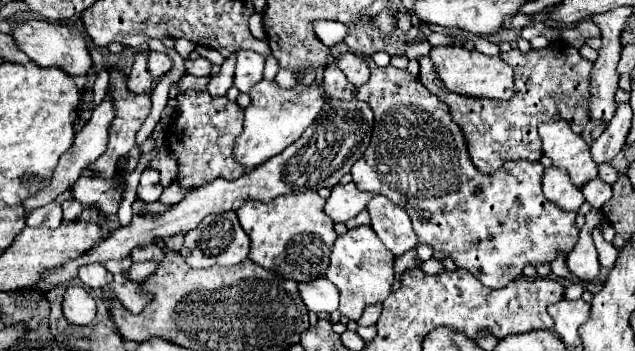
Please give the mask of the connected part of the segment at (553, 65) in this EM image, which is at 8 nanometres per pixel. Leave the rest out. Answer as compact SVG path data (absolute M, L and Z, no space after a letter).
M552 42L548 48L544 50L530 50L530 52L520 52L520 50L508 50L504 54L500 54L500 58L510 64L514 68L514 86L516 86L516 94L512 100L504 102L504 100L474 100L468 96L456 96L454 92L448 92L448 88L444 88L442 80L436 76L436 68L432 64L432 60L426 56L420 56L420 82L436 96L440 96L440 100L444 104L450 106L452 118L460 124L466 140L468 140L468 150L472 156L472 162L476 164L476 168L480 168L480 172L488 174L494 172L496 168L500 168L500 164L504 164L504 160L518 160L518 158L526 158L526 160L540 160L542 156L542 142L540 136L536 132L540 122L550 122L550 120L568 120L572 130L576 134L582 134L586 124L590 122L590 72L592 72L592 62L588 62L586 58L582 58L578 54L578 50L566 42Z

